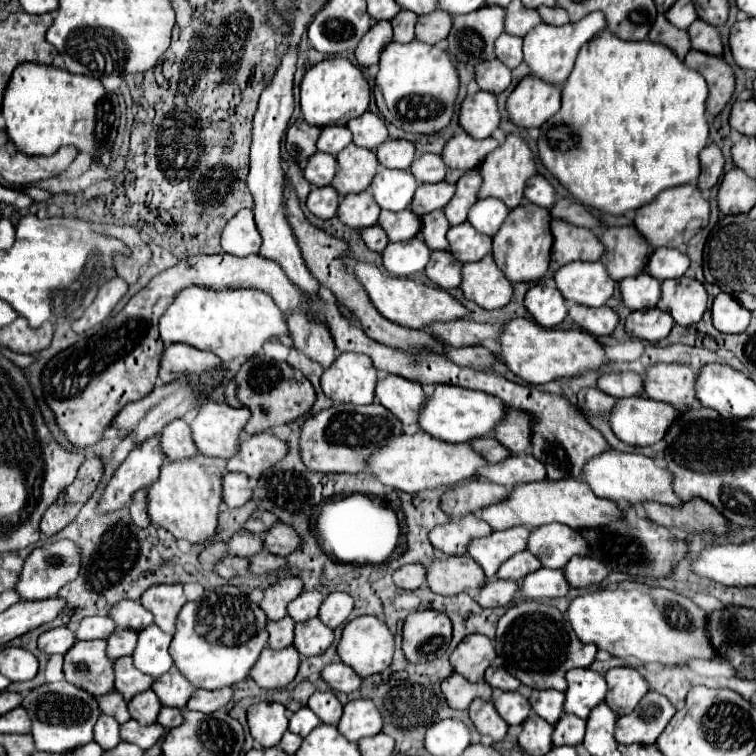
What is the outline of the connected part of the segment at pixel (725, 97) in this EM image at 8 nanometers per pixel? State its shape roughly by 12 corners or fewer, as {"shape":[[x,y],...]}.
{"shape":[[688,51],[684,63],[708,83],[706,111],[716,117],[734,93],[722,57]]}

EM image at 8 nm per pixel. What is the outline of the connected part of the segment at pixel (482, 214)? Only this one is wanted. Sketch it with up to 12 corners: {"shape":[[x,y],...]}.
{"shape":[[494,197],[478,199],[468,223],[494,235],[508,207]]}

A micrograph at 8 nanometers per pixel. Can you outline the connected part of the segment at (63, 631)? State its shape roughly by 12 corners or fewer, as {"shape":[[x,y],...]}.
{"shape":[[68,627],[38,637],[38,649],[64,655],[76,637]]}

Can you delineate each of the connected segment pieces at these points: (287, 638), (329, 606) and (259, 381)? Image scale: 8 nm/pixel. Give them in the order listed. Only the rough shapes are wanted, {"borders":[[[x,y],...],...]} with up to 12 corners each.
{"borders":[[[292,617],[268,621],[268,647],[284,649],[292,645]],[[330,593],[318,619],[336,629],[348,619],[354,601],[348,593]],[[248,359],[226,403],[248,407],[246,433],[306,415],[312,383],[288,363]]]}

